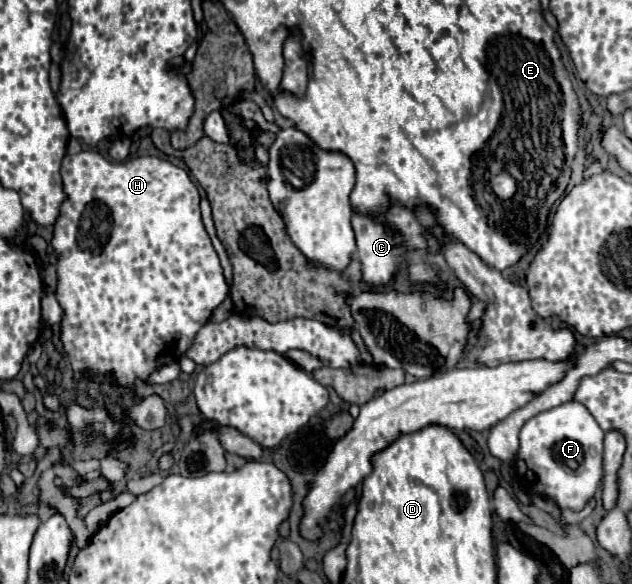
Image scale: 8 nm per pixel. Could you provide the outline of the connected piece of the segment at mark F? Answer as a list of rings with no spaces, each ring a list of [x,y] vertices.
[[[568,401],[528,419],[520,429],[520,451],[516,455],[516,471],[526,485],[558,503],[580,511],[590,497],[594,497],[604,471],[602,471],[602,443],[604,431],[592,419],[590,411],[578,403]]]

